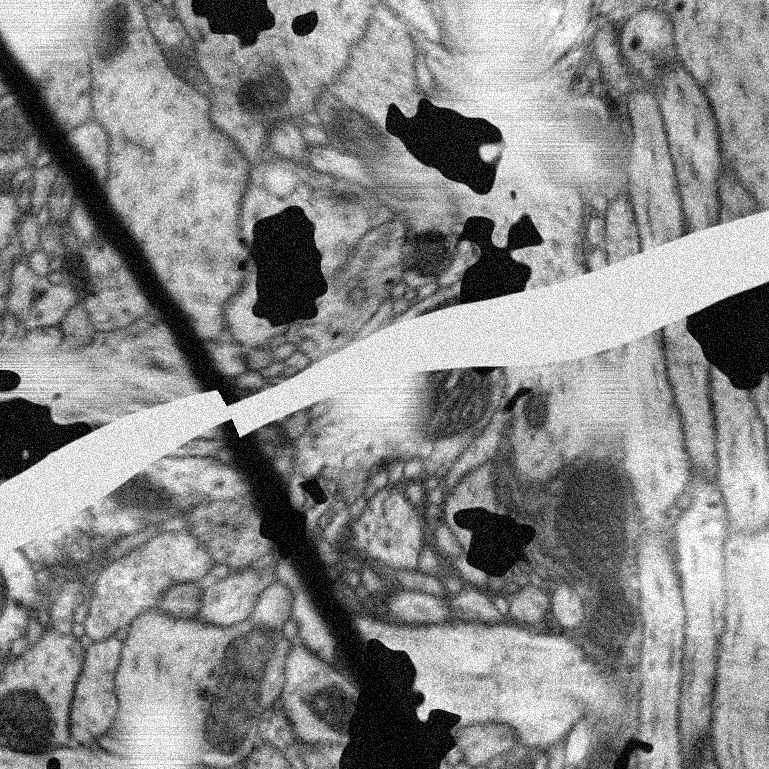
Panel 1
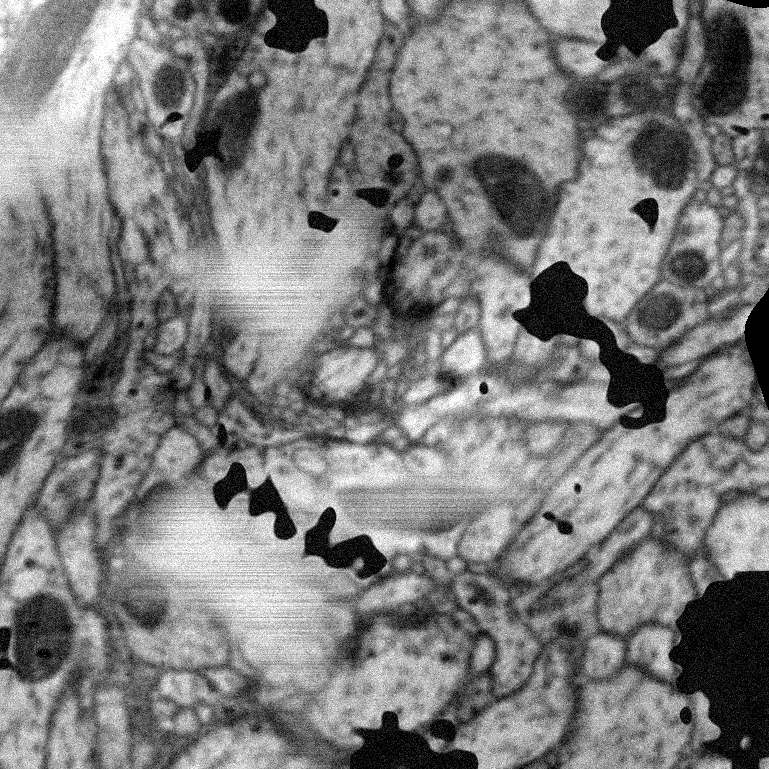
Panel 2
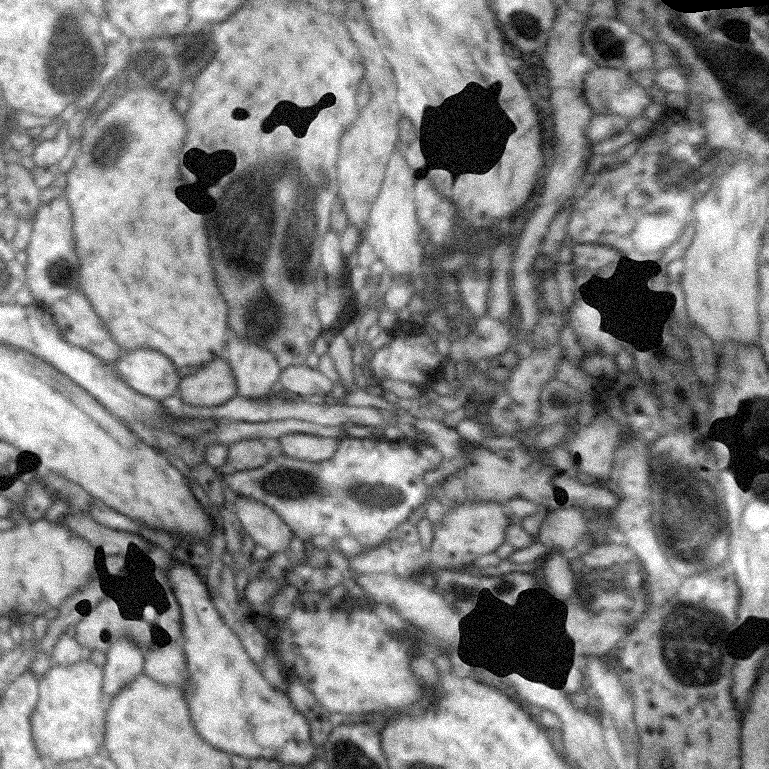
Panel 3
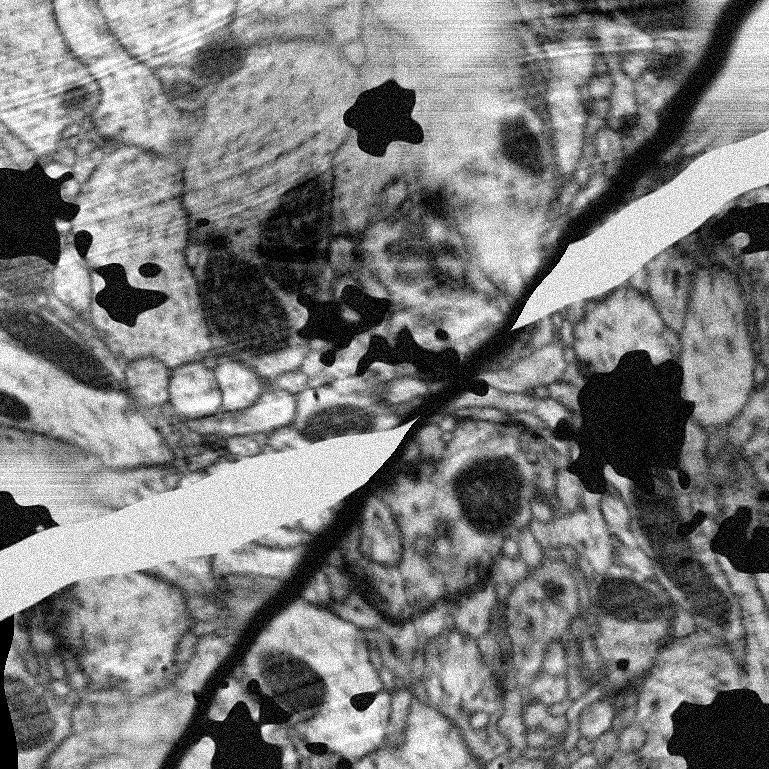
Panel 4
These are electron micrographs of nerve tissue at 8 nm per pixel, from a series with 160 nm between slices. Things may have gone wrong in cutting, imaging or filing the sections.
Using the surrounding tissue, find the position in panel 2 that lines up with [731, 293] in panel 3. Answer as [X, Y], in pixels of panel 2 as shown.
[67, 320]

